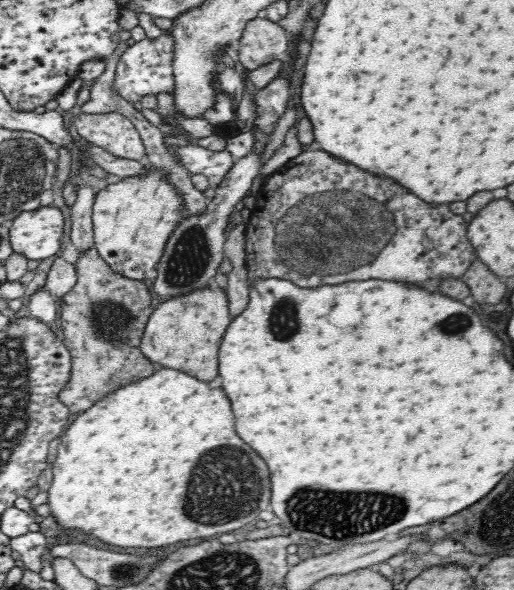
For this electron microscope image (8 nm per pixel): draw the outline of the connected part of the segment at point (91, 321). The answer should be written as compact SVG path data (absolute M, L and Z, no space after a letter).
M94 246L84 252L78 252L78 259L73 266L77 273L76 285L60 298L62 302L58 311L62 342L70 353L70 378L66 380L66 386L59 393L59 400L68 407L68 412L79 415L102 398L108 398L116 390L124 388L123 386L153 375L158 368L141 352L144 330L154 310L153 296L148 292L148 286L142 281L134 281L112 271Z

